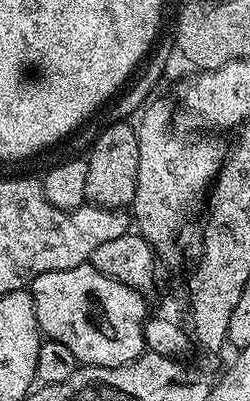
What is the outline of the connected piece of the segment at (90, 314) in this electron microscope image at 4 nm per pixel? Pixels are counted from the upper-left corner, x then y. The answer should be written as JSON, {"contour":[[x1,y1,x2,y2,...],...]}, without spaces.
{"contour":[[92,264,70,267,66,271,46,271,32,280,30,292,34,299,34,311,38,315,38,327,49,341,66,343,66,348,75,355,80,365,98,367,122,367,130,361,137,361,146,351,142,319,150,310,145,294,130,288,118,279,102,275]]}

